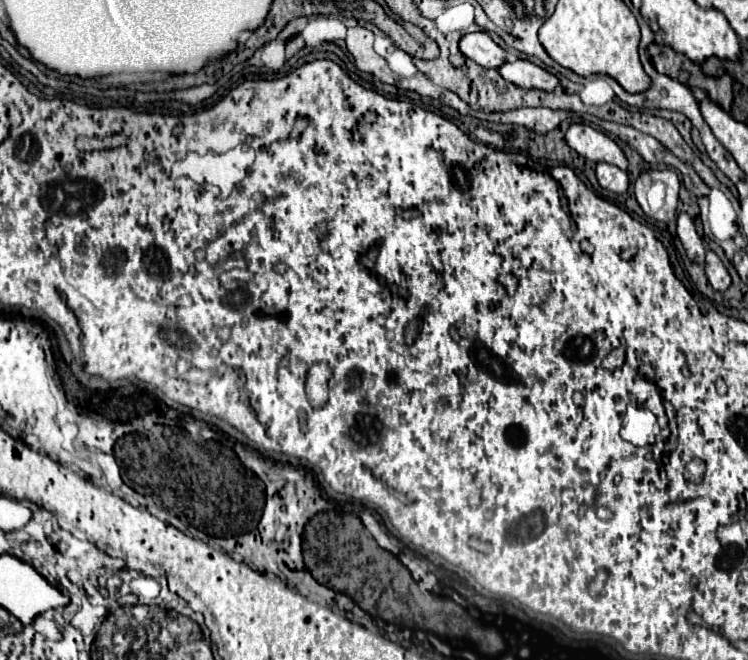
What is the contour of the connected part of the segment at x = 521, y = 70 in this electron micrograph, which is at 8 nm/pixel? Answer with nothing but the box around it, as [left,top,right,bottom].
[497,59,559,91]

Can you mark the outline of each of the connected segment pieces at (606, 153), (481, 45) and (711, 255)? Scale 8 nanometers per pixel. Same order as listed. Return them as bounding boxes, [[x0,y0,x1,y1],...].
[[565,123,629,171],[459,31,505,69],[705,251,731,291]]

